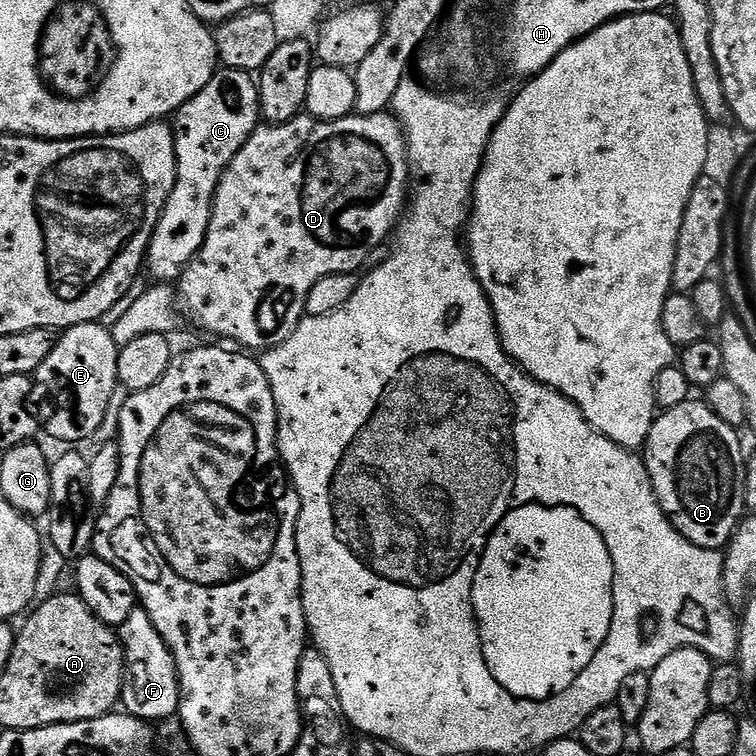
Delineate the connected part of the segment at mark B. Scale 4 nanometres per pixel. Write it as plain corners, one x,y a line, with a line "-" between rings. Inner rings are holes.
690,398
686,402
682,402
682,406
663,409
653,422
648,440
644,443
642,459
646,470
650,474
650,482
654,486
654,494
658,498
662,510
668,515
668,521
672,523
686,539
694,542
694,546
715,548
717,550
723,549
725,545
731,541
732,537
736,535
736,530
742,523
742,517
746,512
744,507
744,466
746,463
746,451
744,452
743,446
740,445
740,435
741,433
737,431
737,429
726,426
726,422
722,422
722,418
718,418
718,414
714,414
714,410
710,410
707,403
700,401
699,404
696,398

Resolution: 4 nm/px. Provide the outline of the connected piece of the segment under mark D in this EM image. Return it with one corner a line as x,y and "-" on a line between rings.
379,112
370,116
353,114
341,120
316,120
313,116
301,114
285,124
261,123
252,131
252,137
238,150
238,154
230,162
230,166
222,174
220,185
214,198
210,226
206,234
206,242
202,242
202,250
192,259
187,270
178,281
178,300
188,307
190,315
196,319
200,328
213,332
216,336
225,336
233,340
233,345
244,350
260,348
267,350
276,348
300,324
306,315
304,307
308,304
308,295
315,290
316,284
323,282
327,276
340,276
343,272
356,272
364,264
364,259
383,242
393,235
394,229
401,223
405,215
404,203
410,200
410,165
408,163
408,141
404,138
404,130
395,115

